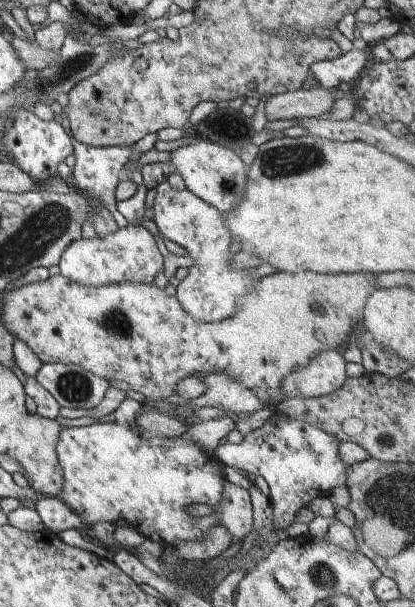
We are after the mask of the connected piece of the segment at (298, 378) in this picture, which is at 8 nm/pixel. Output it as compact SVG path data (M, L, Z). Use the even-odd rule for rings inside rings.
M341 351L317 354L307 366L293 370L281 383L285 398L319 398L343 388L346 361Z

